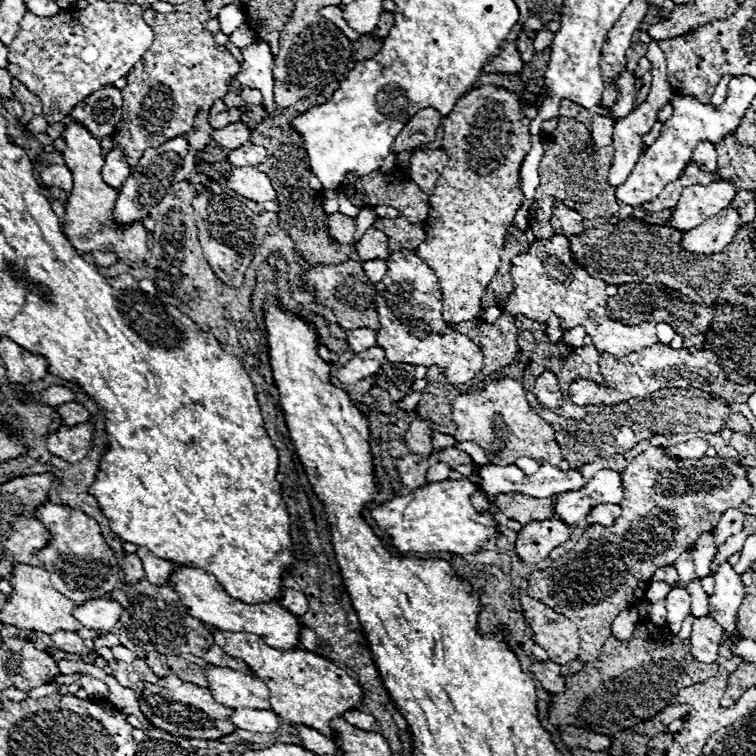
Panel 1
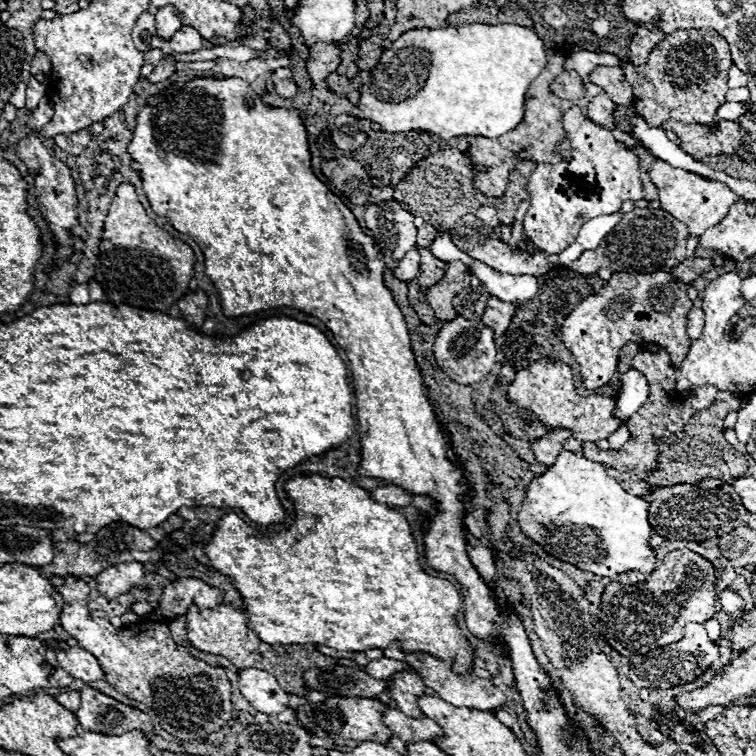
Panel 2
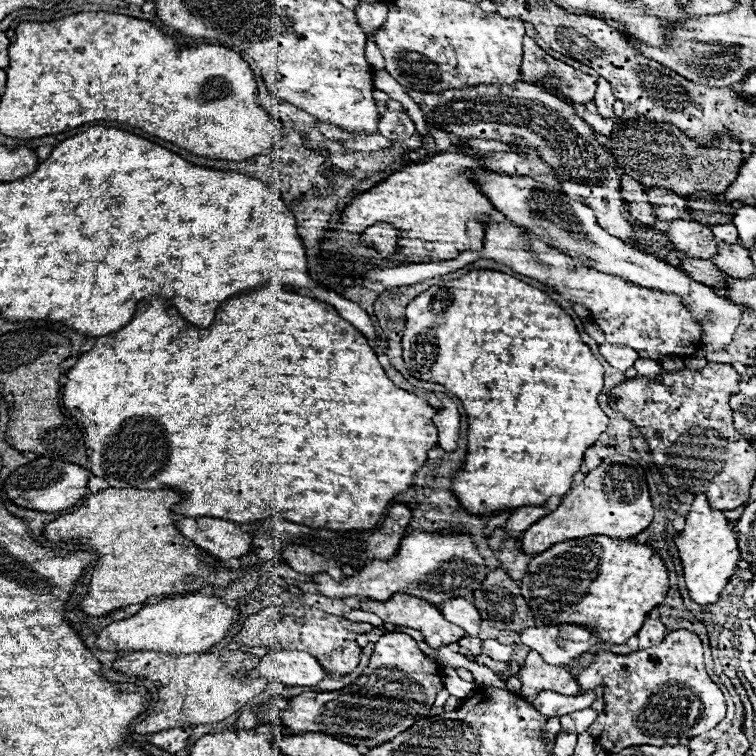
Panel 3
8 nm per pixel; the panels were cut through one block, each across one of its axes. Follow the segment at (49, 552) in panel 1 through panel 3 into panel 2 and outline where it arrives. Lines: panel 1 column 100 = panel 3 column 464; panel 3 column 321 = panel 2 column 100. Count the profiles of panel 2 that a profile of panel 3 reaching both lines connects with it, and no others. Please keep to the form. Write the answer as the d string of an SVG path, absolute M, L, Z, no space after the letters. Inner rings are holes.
M140 562L116 564L96 576L96 588L104 598L114 600L122 594L128 594L142 580L142 576L144 568Z

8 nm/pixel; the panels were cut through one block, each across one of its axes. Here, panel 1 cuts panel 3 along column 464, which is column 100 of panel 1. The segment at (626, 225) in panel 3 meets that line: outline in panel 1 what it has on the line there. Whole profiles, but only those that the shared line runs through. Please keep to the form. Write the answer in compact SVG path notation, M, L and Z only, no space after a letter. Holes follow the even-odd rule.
M108 86L100 88L100 92L92 92L88 100L82 100L76 104L76 108L72 108L70 116L74 120L80 120L80 124L84 124L96 138L112 134L122 118L120 90Z

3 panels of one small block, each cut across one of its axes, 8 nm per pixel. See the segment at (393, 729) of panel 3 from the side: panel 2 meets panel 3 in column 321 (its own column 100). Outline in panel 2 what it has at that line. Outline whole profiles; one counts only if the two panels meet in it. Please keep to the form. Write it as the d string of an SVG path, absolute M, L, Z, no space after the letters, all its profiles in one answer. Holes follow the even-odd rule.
M88 686L82 688L80 694L82 704L74 714L84 730L102 734L122 734L134 728L142 732L152 730L152 718L146 712L126 706Z

